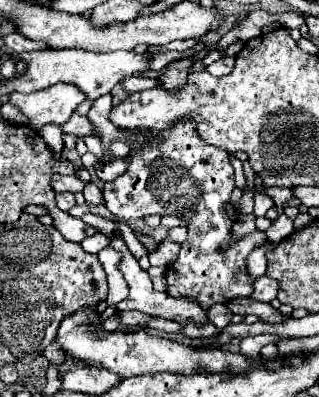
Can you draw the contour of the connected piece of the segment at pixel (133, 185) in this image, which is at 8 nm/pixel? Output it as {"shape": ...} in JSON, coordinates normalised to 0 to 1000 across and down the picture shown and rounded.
{"shape":[[[567,305],[567,315],[555,315],[549,325],[486,335],[486,345],[498,350],[467,360],[417,360],[436,375],[404,390],[411,416],[398,421],[398,436],[323,471],[329,521],[361,547],[379,547],[379,552],[442,552],[442,547],[498,537],[498,542],[567,542],[586,557],[592,617],[567,617],[561,647],[549,652],[542,668],[530,668],[530,683],[524,683],[524,738],[536,748],[599,748],[624,758],[636,778],[655,778],[674,763],[705,763],[737,748],[787,748],[793,703],[781,698],[768,678],[768,647],[799,622],[831,612],[837,597],[824,582],[793,582],[768,602],[730,612],[724,627],[712,632],[693,627],[699,612],[724,612],[724,567],[730,567],[730,557],[705,537],[705,516],[737,476],[737,441],[718,406],[718,385],[636,360],[636,350],[611,335],[605,305]]]}

